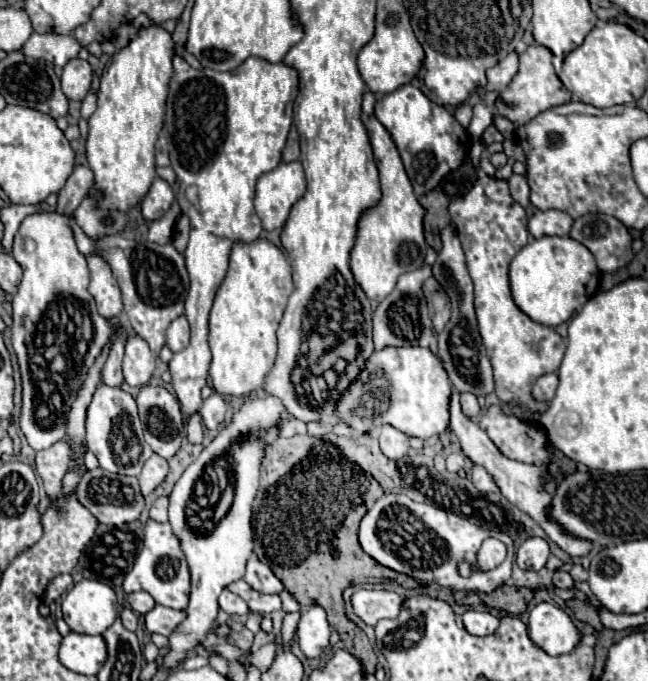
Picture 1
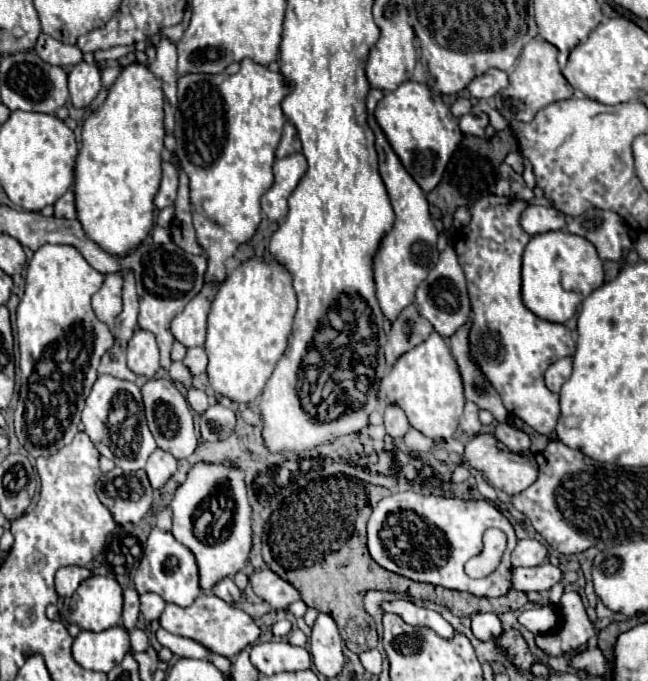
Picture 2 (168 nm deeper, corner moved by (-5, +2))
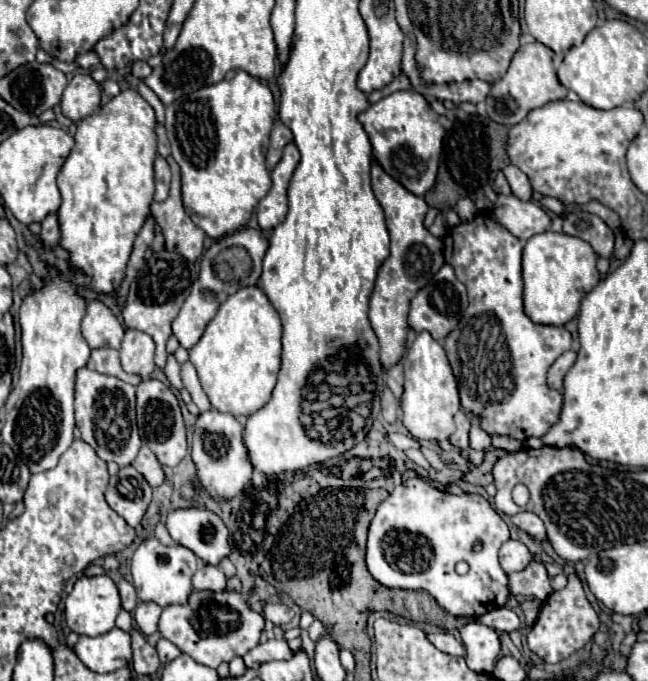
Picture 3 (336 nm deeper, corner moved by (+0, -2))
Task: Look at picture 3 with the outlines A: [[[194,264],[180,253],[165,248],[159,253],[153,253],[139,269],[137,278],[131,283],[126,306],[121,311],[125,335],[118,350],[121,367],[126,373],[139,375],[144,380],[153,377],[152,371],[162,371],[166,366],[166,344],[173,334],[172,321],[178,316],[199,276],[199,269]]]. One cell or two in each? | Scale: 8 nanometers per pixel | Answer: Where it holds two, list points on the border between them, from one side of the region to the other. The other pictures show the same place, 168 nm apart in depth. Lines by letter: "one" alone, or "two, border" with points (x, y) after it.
A: two, border (125, 328), (136, 328), (145, 332), (151, 338), (154, 343), (154, 363), (157, 368)

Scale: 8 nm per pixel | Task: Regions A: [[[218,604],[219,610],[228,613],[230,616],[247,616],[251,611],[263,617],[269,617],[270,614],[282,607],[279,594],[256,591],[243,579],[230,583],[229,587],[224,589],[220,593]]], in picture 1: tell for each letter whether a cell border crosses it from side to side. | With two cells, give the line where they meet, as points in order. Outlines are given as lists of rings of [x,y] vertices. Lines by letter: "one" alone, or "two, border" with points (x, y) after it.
A: two, border (227, 589), (237, 594), (251, 610)

